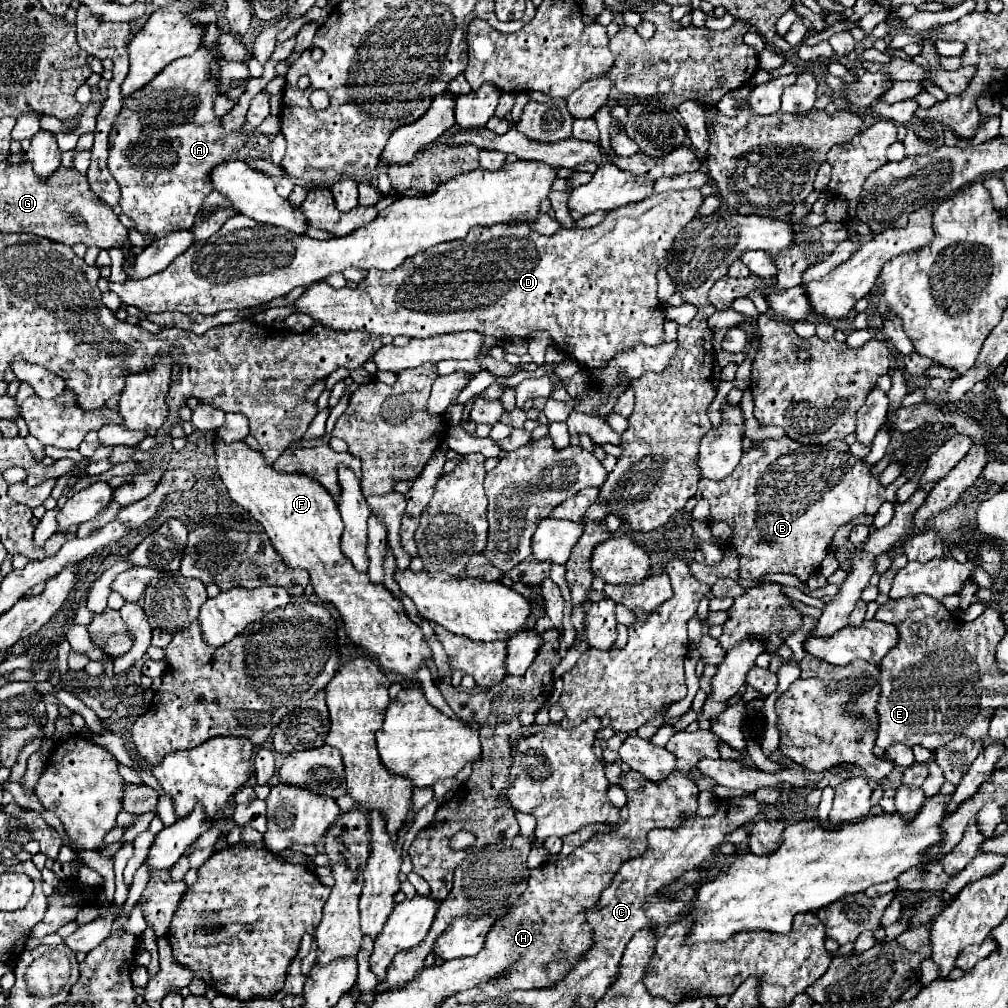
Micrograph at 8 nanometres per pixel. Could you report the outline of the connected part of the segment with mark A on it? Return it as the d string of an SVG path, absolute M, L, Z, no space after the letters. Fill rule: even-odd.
M220 29L214 47L202 45L194 55L186 59L176 59L174 63L170 63L170 67L166 67L166 71L162 71L162 75L158 75L158 79L146 83L142 91L134 91L130 99L124 99L122 111L118 113L118 119L114 121L108 137L108 171L122 189L120 207L124 215L132 219L134 227L142 235L152 235L156 241L172 231L190 229L204 197L214 191L214 187L206 187L206 183L210 183L210 171L218 167L218 163L230 161L232 155L238 153L238 149L242 149L252 137L252 131L246 125L234 131L222 129L220 117L214 115L214 99L224 93L224 87L220 83L220 75L212 75L212 63L244 63L250 57L250 49L240 37L232 35L226 29Z

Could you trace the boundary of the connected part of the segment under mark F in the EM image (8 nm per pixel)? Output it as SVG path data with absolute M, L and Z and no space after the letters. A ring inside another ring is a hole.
M214 439L214 453L216 453L218 475L220 475L222 483L226 485L232 501L236 501L240 507L244 507L252 515L252 519L256 519L264 527L274 549L280 553L280 557L284 559L284 563L288 567L306 569L310 573L314 593L320 599L332 603L340 611L340 615L344 619L346 635L358 647L362 647L368 653L368 657L378 661L378 665L384 671L398 673L404 677L414 677L418 667L426 665L426 659L432 657L432 651L422 637L422 629L414 621L410 621L402 603L384 585L370 583L370 577L366 573L354 571L354 565L346 559L346 555L342 555L340 535L342 535L344 523L338 515L338 509L336 509L332 495L320 483L314 483L314 479L306 479L306 475L292 475L292 473L274 471L274 467L270 463L266 463L264 455L260 451L248 447L246 443L226 445L220 439Z

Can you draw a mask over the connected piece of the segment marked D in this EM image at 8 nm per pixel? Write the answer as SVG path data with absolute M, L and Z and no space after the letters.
M700 189L658 193L608 211L602 223L592 229L562 229L552 237L532 231L526 223L474 227L466 239L440 243L438 247L430 247L430 251L420 251L394 271L370 269L368 277L354 289L334 289L328 283L308 287L294 307L336 331L366 331L370 335L406 335L424 339L442 333L478 331L508 341L514 337L530 339L536 331L546 331L564 353L578 361L580 367L600 369L618 351L626 351L638 343L662 343L664 305L656 297L656 273L660 265L668 265L674 237L690 219L694 219L702 201L704 195Z

